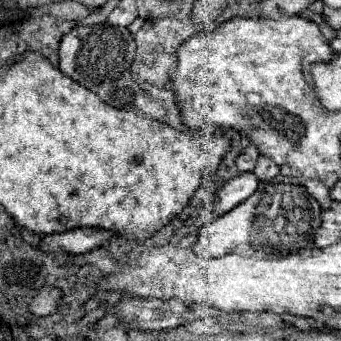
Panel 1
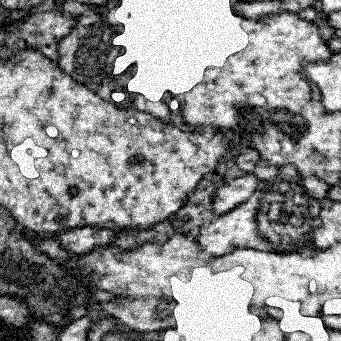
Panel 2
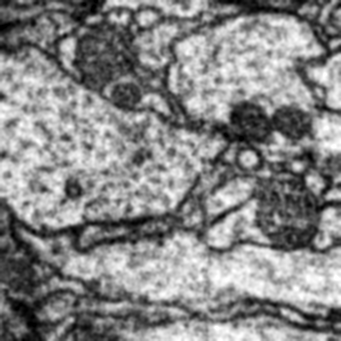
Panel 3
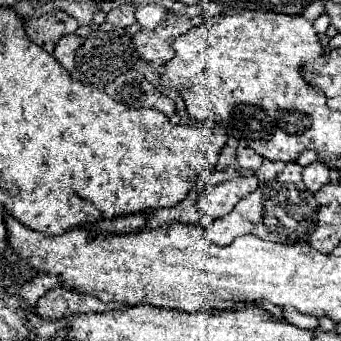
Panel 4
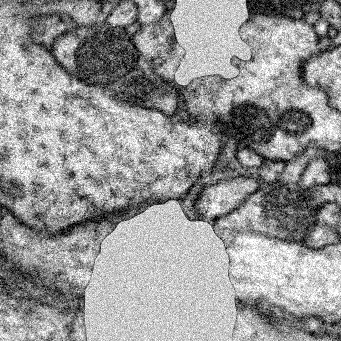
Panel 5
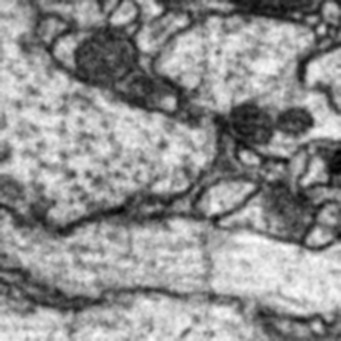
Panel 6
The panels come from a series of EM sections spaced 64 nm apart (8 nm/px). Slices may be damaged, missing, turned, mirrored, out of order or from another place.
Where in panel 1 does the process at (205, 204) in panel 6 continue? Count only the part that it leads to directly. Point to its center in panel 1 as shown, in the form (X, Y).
(235, 192)

